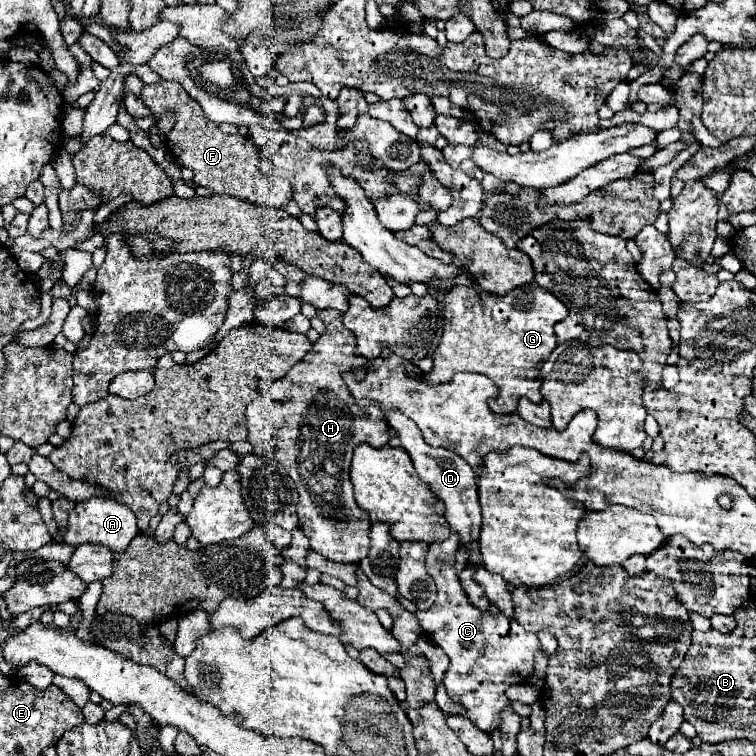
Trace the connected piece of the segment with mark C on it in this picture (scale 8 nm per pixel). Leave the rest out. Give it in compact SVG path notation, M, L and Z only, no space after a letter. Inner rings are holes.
M455 533L445 541L429 545L425 565L427 565L427 573L435 579L437 601L433 603L431 609L417 611L415 614L419 617L419 625L427 633L427 637L431 637L431 641L435 641L449 657L449 669L445 671L445 679L443 679L443 685L445 685L447 693L453 697L453 701L465 705L465 709L467 709L465 715L473 721L473 725L477 729L481 729L485 733L491 733L501 723L503 707L511 705L511 701L505 697L505 691L507 691L509 685L525 683L531 677L535 655L541 651L541 643L539 643L539 637L535 633L525 631L515 619L507 619L501 613L493 615L491 611L479 611L467 601L467 595L461 589L459 579L457 579L455 569L453 569L457 547L459 547L459 537Z

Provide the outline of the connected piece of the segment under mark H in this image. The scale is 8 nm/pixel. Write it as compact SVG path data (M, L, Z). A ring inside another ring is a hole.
M323 309L323 311L317 313L317 317L327 325L327 333L321 335L321 337L313 343L311 350L306 354L301 363L293 365L291 371L289 371L285 377L277 379L267 393L263 393L261 397L257 397L253 403L247 405L247 429L249 429L247 441L253 445L253 453L255 453L255 455L257 455L257 453L271 453L281 465L285 465L285 469L287 469L289 475L293 477L293 481L295 481L295 485L297 485L297 489L299 489L299 505L297 505L299 527L301 527L303 533L309 537L311 549L319 551L323 557L327 557L327 559L331 559L331 561L339 561L339 563L359 563L359 561L365 559L367 553L369 553L369 525L371 525L371 523L369 523L367 513L355 503L353 485L351 485L351 481L349 481L349 465L351 465L353 449L355 449L359 443L375 443L375 447L383 447L383 445L389 441L389 435L387 435L387 429L389 429L389 427L387 427L387 421L385 421L383 413L381 413L375 405L365 405L365 407L357 405L355 399L351 397L345 381L343 381L343 373L353 369L355 363L365 364L368 360L362 356L357 356L355 353L355 337L353 337L353 333L349 333L349 329L345 329L345 325L341 323L341 313L335 311L335 309ZM313 401L335 401L335 403L333 403L333 407L329 407L329 405L315 405Z

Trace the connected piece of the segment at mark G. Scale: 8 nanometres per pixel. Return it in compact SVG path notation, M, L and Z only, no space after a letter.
M451 287L443 295L443 335L433 355L435 367L428 382L446 383L459 372L480 373L499 387L493 411L515 411L519 397L539 403L539 365L557 347L553 325L565 317L567 307L541 287L519 287L507 295L477 293L473 287Z

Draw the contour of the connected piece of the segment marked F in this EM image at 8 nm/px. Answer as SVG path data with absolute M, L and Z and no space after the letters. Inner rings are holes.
M163 81L157 85L145 85L141 91L141 99L153 115L161 115L167 109L175 111L177 121L171 133L167 135L167 147L179 161L179 165L193 169L193 181L201 187L211 187L219 195L231 195L235 199L249 201L251 205L265 205L265 207L283 207L291 199L291 185L285 179L271 177L261 173L259 169L259 147L251 143L249 137L239 133L223 135L219 125L209 121L181 85L175 81Z

